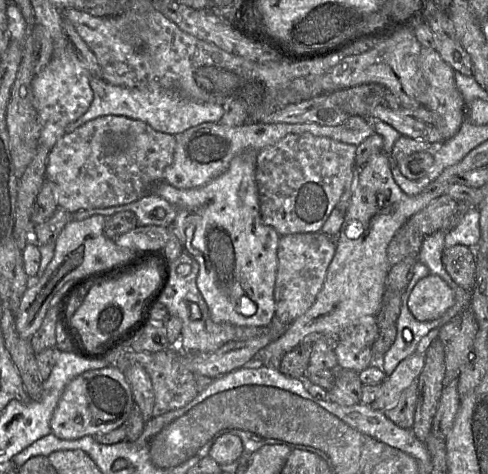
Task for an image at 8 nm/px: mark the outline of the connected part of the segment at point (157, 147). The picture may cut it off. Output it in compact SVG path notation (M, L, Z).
M108 115L90 120L75 130L67 132L61 137L47 156L45 179L57 185L57 206L66 209L71 214L84 209L108 208L129 204L139 198L151 193L155 185L163 181L165 168L171 164L176 146L176 136L154 130L150 125L140 120L127 118L125 116Z

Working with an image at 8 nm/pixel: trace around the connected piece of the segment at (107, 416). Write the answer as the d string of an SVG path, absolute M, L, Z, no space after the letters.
M107 366L86 371L65 387L50 420L51 433L61 440L107 433L125 423L134 405L130 385L122 370Z

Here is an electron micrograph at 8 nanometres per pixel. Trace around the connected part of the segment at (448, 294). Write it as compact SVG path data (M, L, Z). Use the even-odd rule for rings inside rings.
M430 273L415 285L408 306L417 320L429 321L441 317L454 303L453 289L440 276Z

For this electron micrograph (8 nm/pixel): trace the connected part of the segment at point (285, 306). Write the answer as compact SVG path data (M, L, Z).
M323 232L297 233L281 236L278 245L278 267L274 288L276 318L283 324L290 325L303 315L315 302L318 293L323 288L330 263L336 252L336 238L330 238Z

